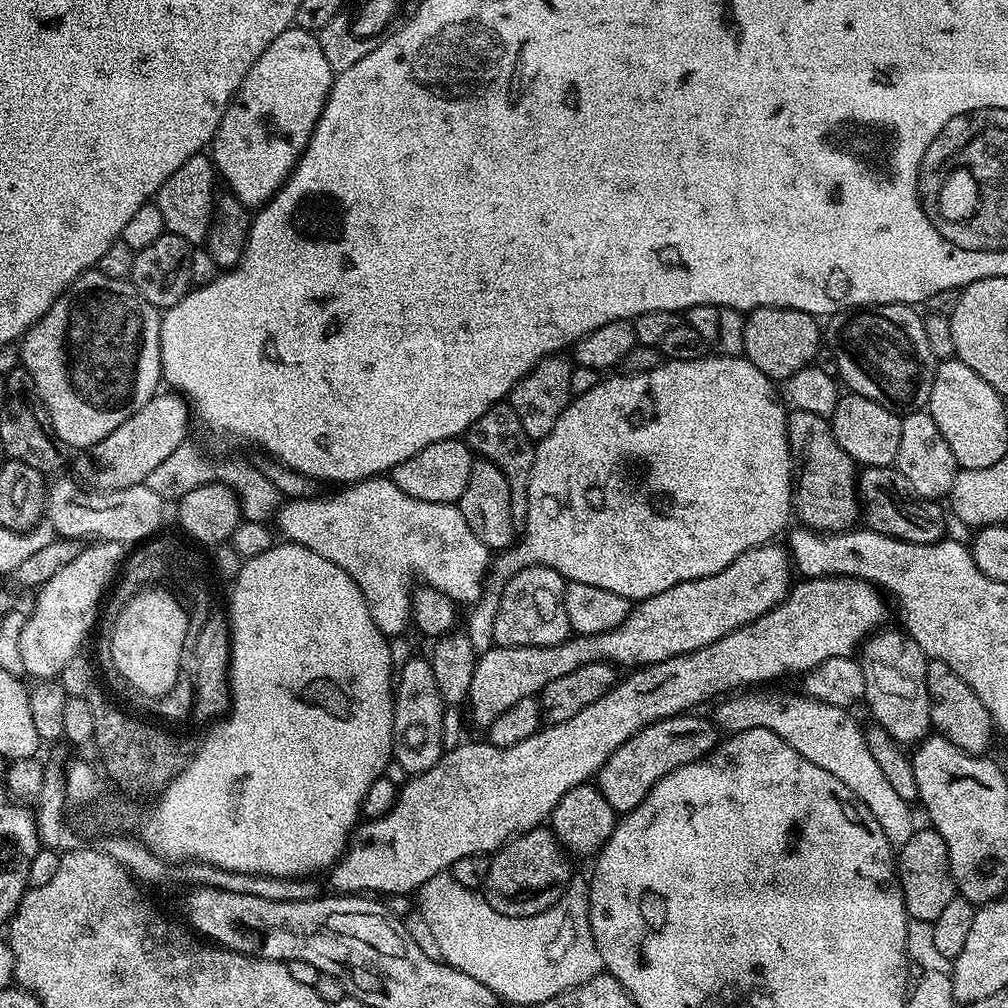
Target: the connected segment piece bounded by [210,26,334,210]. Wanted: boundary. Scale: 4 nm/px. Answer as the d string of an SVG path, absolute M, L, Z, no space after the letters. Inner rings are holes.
M293 26L285 30L282 34L278 34L278 38L274 38L274 42L270 42L270 46L266 46L266 50L262 54L262 58L258 58L258 62L254 62L254 66L246 74L246 78L240 83L240 91L232 97L232 101L228 103L228 109L224 112L222 122L216 131L216 137L213 138L210 145L210 159L218 173L219 179L228 183L227 191L238 198L238 202L242 202L245 208L249 210L259 210L265 202L269 200L277 190L280 189L288 180L288 175L299 162L300 157L304 155L306 146L312 137L314 126L318 122L318 118L322 114L325 102L328 101L328 92L332 89L332 81L334 73L330 62L326 62L326 54L322 54L322 46L318 39L317 33L308 32L305 28Z

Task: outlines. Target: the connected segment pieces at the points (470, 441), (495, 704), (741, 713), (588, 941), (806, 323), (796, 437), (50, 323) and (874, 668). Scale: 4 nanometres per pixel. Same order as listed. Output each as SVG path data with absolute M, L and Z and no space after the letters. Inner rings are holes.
M511 403L495 404L478 422L474 422L466 433L466 443L479 459L494 462L502 474L506 474L506 482L512 487L510 498L510 514L514 518L514 526L522 530L526 526L528 513L528 483L530 470L536 457L534 441L528 437L526 430L522 430L522 422L518 422L518 414L514 414Z
M773 542L746 550L746 554L738 554L738 558L734 558L734 562L726 566L726 570L718 570L718 574L710 574L706 578L670 586L670 590L662 590L662 594L654 594L650 598L639 601L629 611L625 620L609 632L593 636L573 635L555 646L510 646L509 648L493 646L479 653L466 701L466 709L468 708L469 714L472 715L473 726L480 730L487 730L496 721L498 714L510 710L514 702L522 702L522 698L531 696L539 697L541 690L550 686L554 678L562 678L562 674L574 674L574 670L587 664L603 660L624 670L635 670L644 667L645 664L657 664L671 656L681 656L698 650L702 646L710 646L710 642L718 642L718 638L762 618L762 614L766 614L788 597L794 584L794 579L792 580L794 565L788 549L781 545L779 548L778 545L779 543Z
M764 692L761 696L744 695L748 694L733 695L731 698L721 699L715 705L717 708L714 723L717 729L731 734L742 730L765 728L778 734L778 738L794 746L794 750L798 750L798 754L802 754L806 762L822 766L826 774L834 774L834 778L838 778L838 782L842 782L846 790L854 793L866 806L866 810L870 810L870 814L878 818L878 826L882 826L886 838L895 838L896 850L910 842L913 832L918 827L918 821L912 817L913 805L902 799L883 776L882 770L875 764L870 749L866 746L864 728L856 725L855 718L851 716L853 713L849 709L830 706L826 702L818 702L803 694L795 696L792 692Z
M441 874L430 878L418 890L420 896L420 912L424 915L424 924L428 927L428 932L432 935L432 940L436 943L435 951L438 953L439 959L443 963L448 964L452 968L462 970L462 974L470 974L470 978L478 978L478 982L482 982L482 986L486 986L501 1001L504 1000L508 1004L536 1004L542 1006L550 998L554 998L558 994L562 994L571 988L582 986L586 982L590 982L590 978L601 975L604 963L598 954L598 946L594 942L594 934L590 930L590 910L588 909L588 884L580 881L580 878L573 879L568 885L568 891L564 897L554 906L547 908L545 912L539 912L533 916L507 916L506 914L498 914L498 910L494 910L494 906L490 906L490 902L477 889L462 886L462 882L458 882L451 874Z
M756 308L744 317L743 355L773 382L786 382L798 370L809 367L821 347L821 321L802 310Z
M792 408L787 413L788 446L792 450L792 507L797 521L805 528L816 532L846 532L855 520L862 516L862 505L858 495L858 465L838 446L832 433L832 425L825 417L810 414L810 410Z
M89 270L83 272L59 296L54 302L54 306L50 306L50 310L46 310L44 317L19 341L21 365L30 374L30 378L36 387L38 398L44 404L45 410L48 411L48 417L58 434L58 438L62 438L62 442L67 444L69 449L90 450L95 444L102 442L106 438L106 434L110 434L110 430L122 426L122 422L126 422L126 418L130 418L130 414L142 410L142 406L146 406L149 398L157 395L158 389L162 384L160 370L160 317L161 313L158 309L150 302L146 302L146 298L138 295L128 280L106 278L106 274L102 274L99 270Z
M884 631L873 632L858 649L862 674L866 678L863 703L872 711L871 719L881 724L901 746L915 746L932 728L930 698L926 694L929 659L907 632Z

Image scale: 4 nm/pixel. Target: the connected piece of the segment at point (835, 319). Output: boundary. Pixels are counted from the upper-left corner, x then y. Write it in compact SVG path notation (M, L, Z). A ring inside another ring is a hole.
M873 304L837 312L826 324L826 344L838 358L839 379L849 393L870 398L891 412L919 412L930 398L937 360L926 342L924 316L907 304Z

